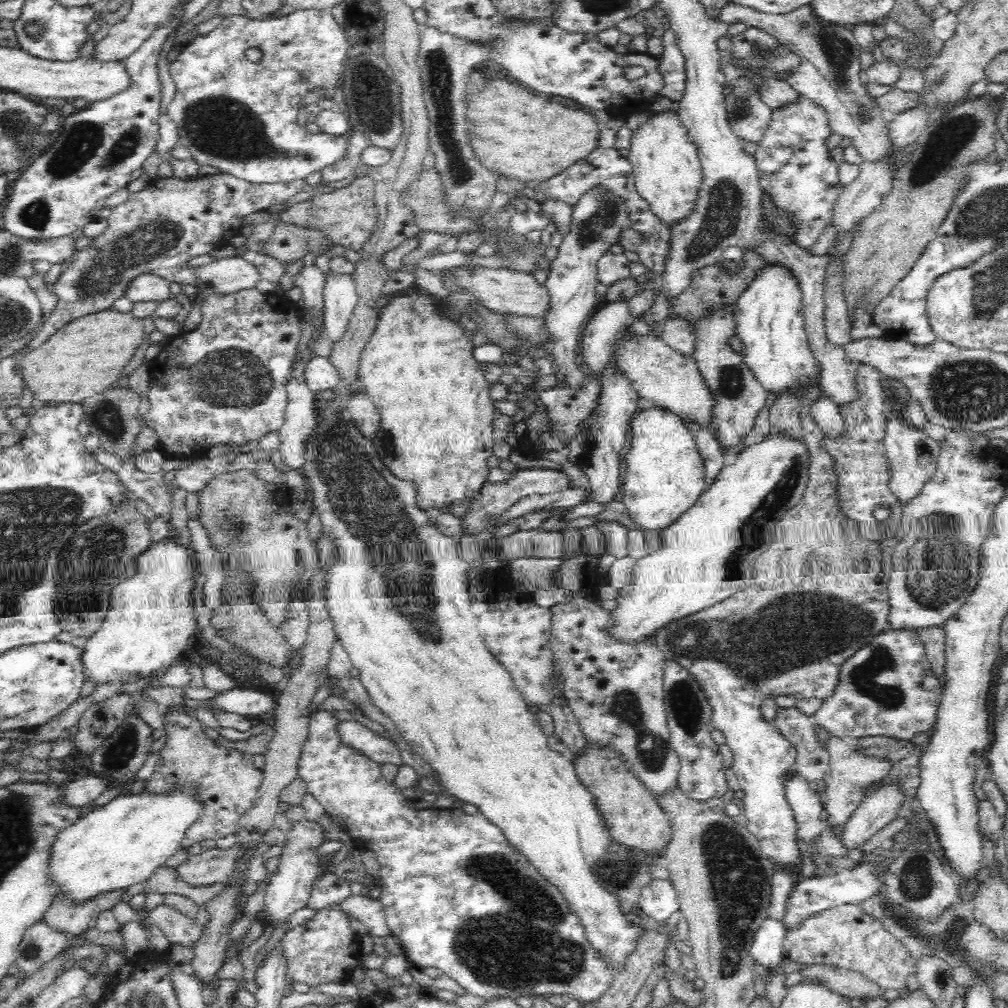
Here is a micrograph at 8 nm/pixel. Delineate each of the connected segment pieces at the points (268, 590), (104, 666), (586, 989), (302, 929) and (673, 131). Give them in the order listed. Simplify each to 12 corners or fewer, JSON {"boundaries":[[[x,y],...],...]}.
{"boundaries":[[[246,469],[199,494],[199,524],[219,554],[255,576],[274,627],[290,584],[317,566],[307,521],[266,524],[278,502]],[[196,552],[136,558],[86,642],[82,675],[121,685],[170,667],[199,630]],[[310,713],[297,776],[419,971],[598,1000],[618,969],[482,814],[417,810]],[[324,907],[279,942],[288,979],[314,987],[351,981],[359,935]],[[674,111],[649,113],[627,160],[666,228],[698,202],[702,164]]]}

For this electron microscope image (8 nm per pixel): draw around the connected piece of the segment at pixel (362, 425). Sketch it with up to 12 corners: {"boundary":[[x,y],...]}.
{"boundary":[[366,392],[345,409],[368,441],[376,438],[382,418]]}

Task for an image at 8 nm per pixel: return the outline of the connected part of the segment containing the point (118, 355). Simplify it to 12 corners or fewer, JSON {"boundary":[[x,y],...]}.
{"boundary":[[76,318],[18,358],[36,400],[80,403],[121,380],[140,319]]}

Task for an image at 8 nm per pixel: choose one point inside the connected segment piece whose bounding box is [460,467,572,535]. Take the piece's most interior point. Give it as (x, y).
(494, 498)

